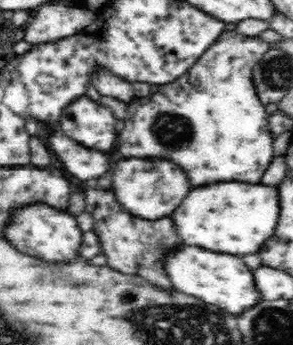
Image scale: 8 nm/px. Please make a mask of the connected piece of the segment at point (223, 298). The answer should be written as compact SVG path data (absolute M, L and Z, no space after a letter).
M180 241L180 245L164 245L159 251L159 263L164 267L170 285L178 291L202 297L204 301L224 307L234 315L260 299L250 266L238 254L202 249Z

